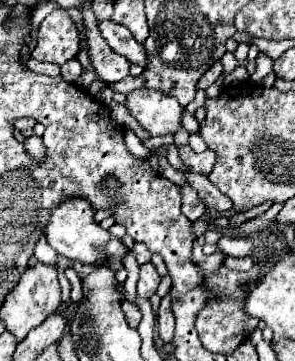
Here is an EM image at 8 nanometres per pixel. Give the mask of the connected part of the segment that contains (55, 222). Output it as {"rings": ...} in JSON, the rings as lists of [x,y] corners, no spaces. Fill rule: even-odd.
{"rings":[[[66,197],[66,201],[62,201],[62,205],[56,205],[52,209],[50,221],[46,225],[46,239],[54,247],[56,253],[60,253],[72,261],[82,261],[82,263],[94,261],[98,255],[98,247],[104,247],[110,257],[126,255],[126,247],[122,245],[122,241],[112,237],[110,231],[102,229],[100,223],[94,221],[94,209],[92,209],[90,201],[86,201],[84,197]]]}

